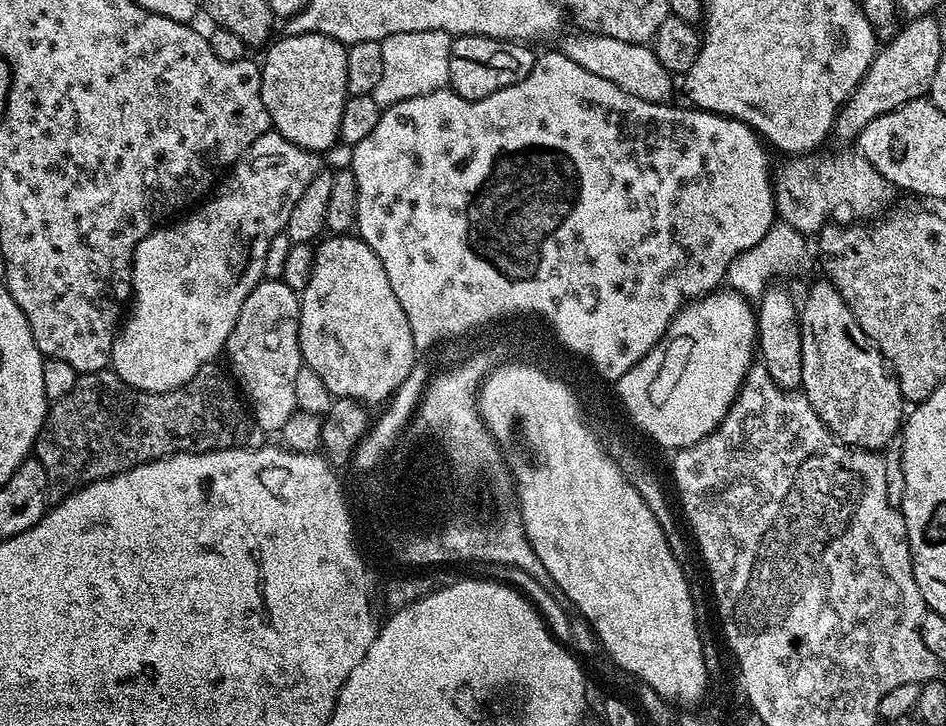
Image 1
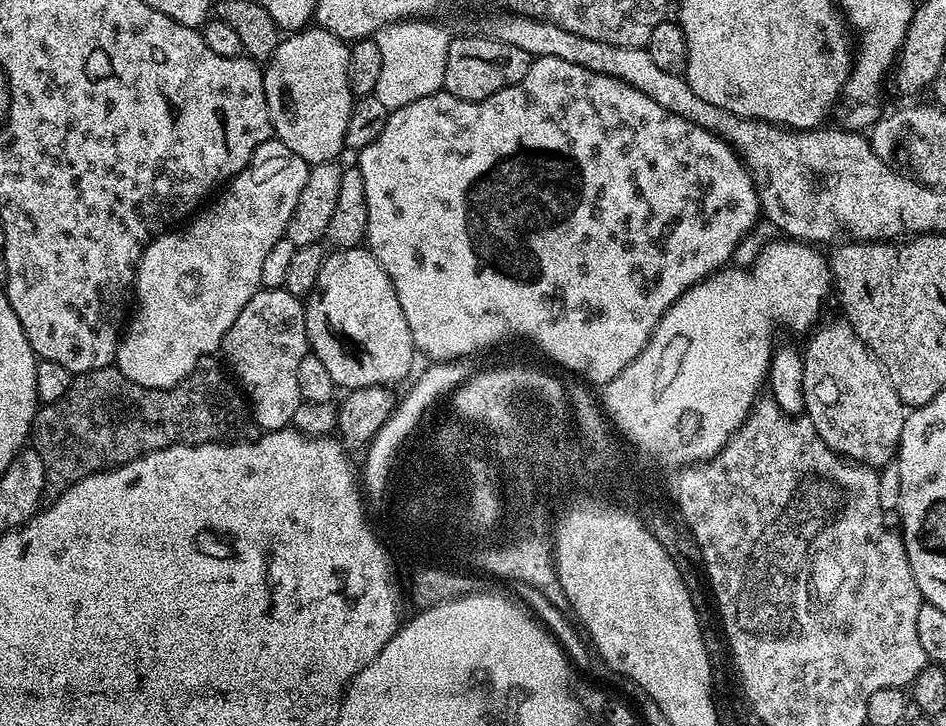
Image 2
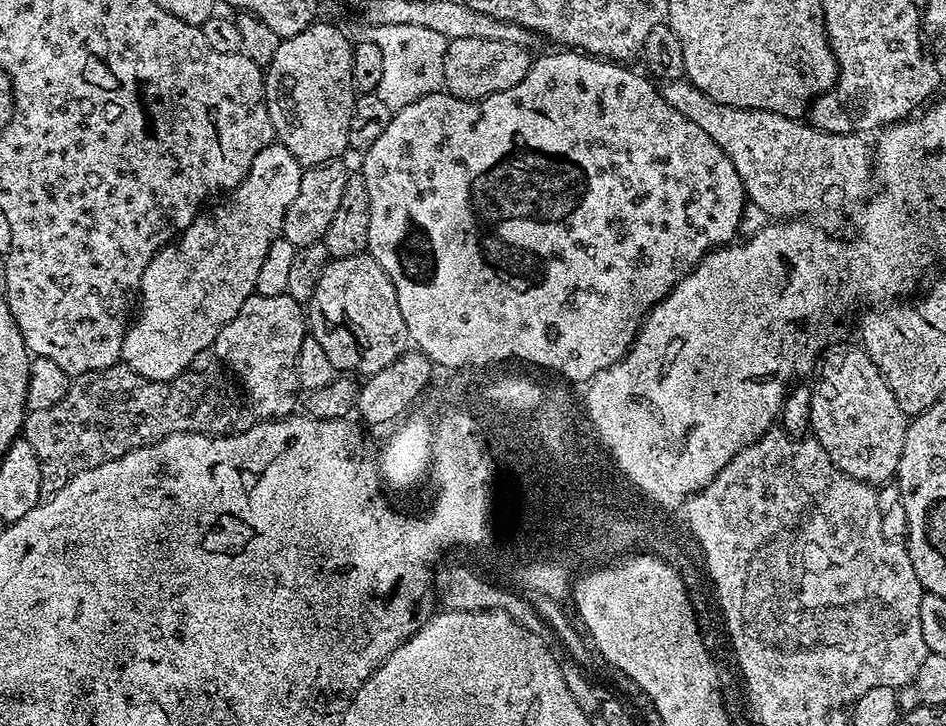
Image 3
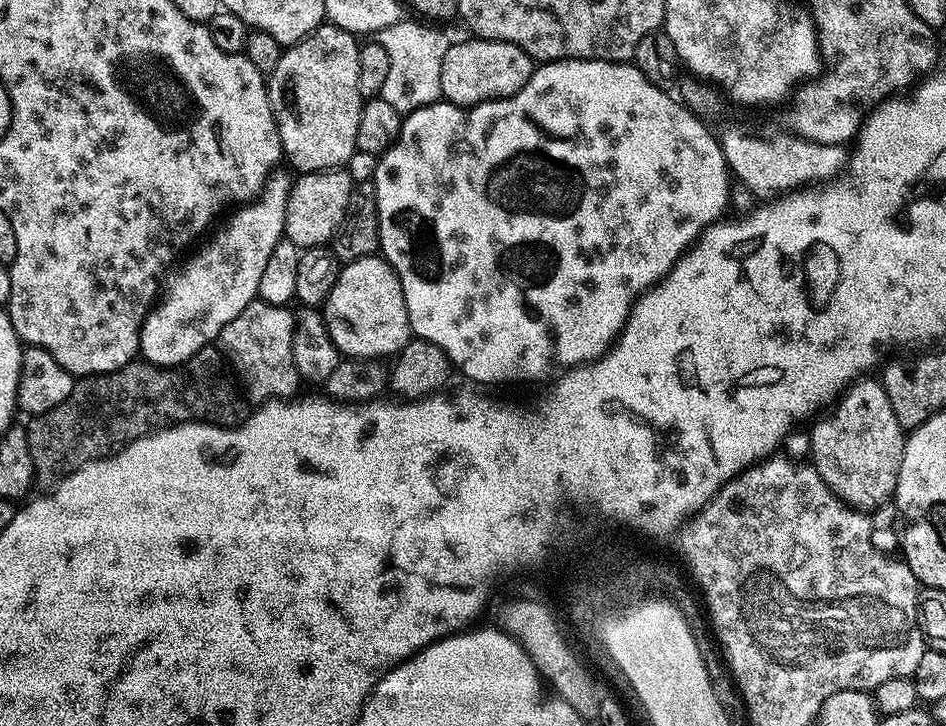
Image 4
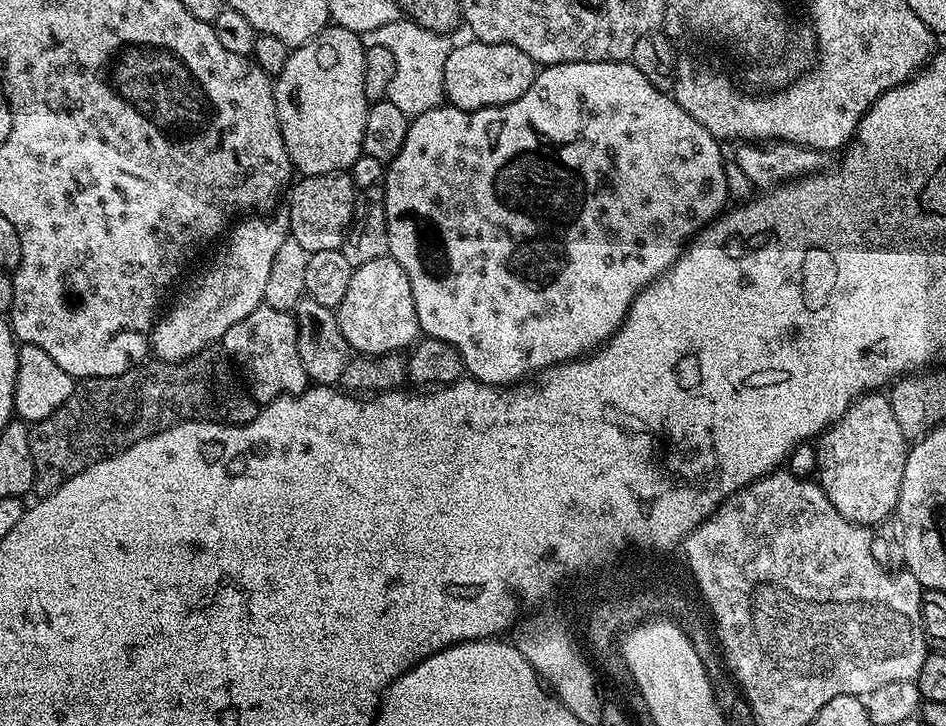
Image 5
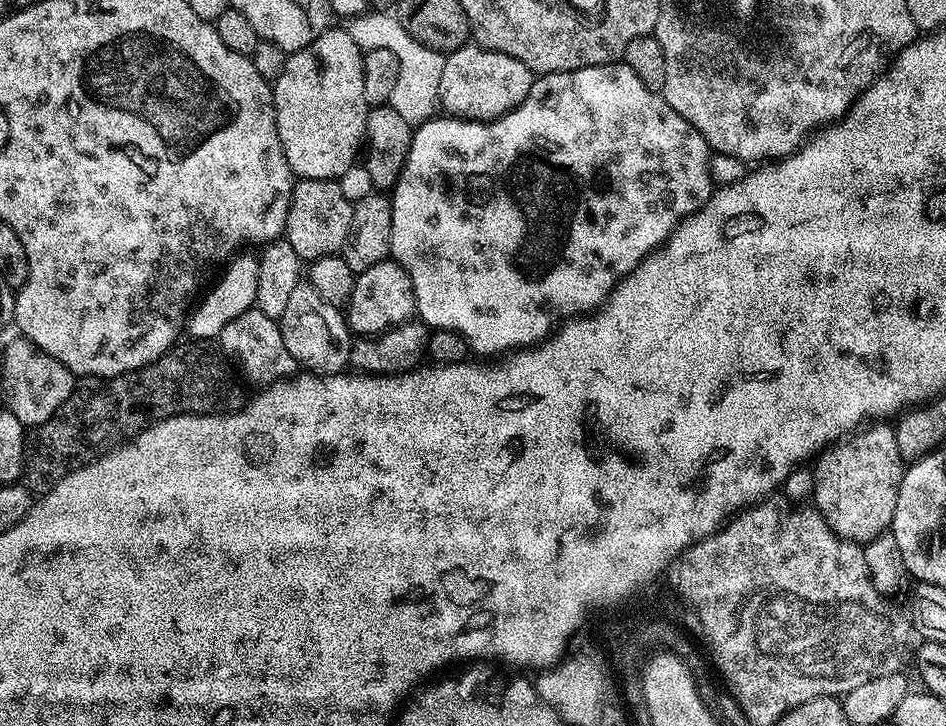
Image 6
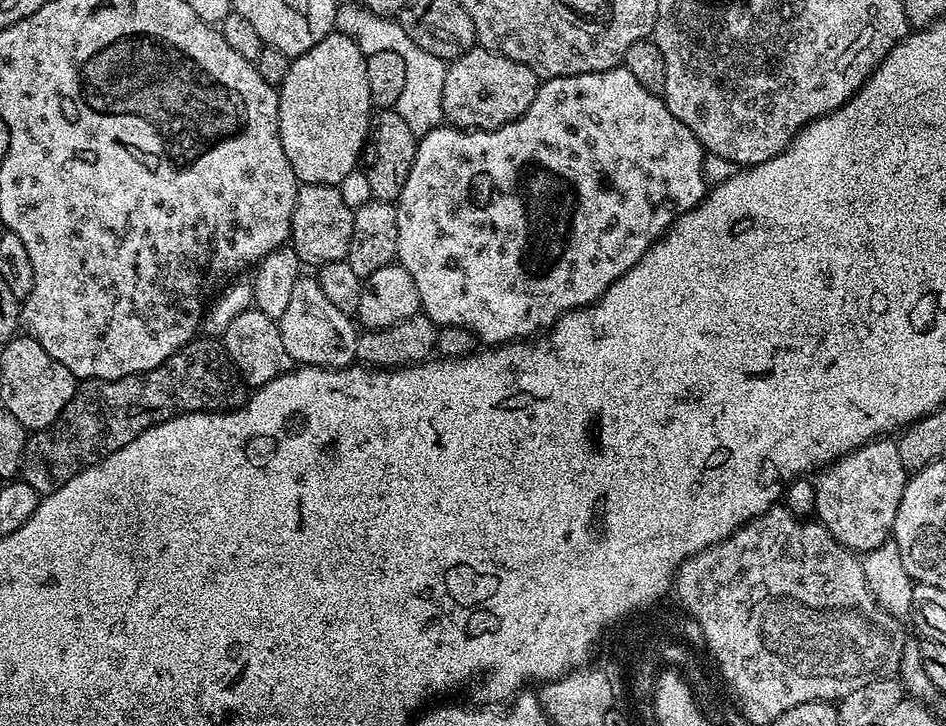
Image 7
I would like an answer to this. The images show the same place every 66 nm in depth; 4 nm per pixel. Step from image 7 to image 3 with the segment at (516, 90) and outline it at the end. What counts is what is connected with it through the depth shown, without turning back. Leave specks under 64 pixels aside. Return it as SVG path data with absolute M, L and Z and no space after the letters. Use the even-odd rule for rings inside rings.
M486 38L450 40L444 59L444 88L449 96L457 96L460 100L484 100L490 94L510 90L510 86L518 86L518 82L526 78L533 59L533 53L529 49L514 46L514 42L486 42Z

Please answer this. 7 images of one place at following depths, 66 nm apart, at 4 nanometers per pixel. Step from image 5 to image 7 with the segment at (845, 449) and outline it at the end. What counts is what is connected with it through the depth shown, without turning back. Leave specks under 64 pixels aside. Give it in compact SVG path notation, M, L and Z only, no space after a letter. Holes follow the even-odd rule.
M877 438L870 440L853 452L841 456L839 460L833 460L819 473L820 480L815 481L815 519L843 548L849 548L857 554L874 550L891 537L894 518L898 518L898 506L902 502L902 494L904 487L908 485L909 475L910 473L902 466L902 454L898 454L895 439Z

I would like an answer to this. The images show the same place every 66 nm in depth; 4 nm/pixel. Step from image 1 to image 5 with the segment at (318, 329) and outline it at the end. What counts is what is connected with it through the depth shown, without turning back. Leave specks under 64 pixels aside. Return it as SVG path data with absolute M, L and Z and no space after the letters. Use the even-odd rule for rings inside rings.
M390 255L382 258L374 258L374 262L366 262L353 267L350 284L346 286L346 294L343 295L339 305L334 309L336 325L342 334L342 338L348 343L353 353L365 356L383 356L395 353L397 350L411 349L417 343L421 335L420 323L414 310L410 282L398 266L398 262Z

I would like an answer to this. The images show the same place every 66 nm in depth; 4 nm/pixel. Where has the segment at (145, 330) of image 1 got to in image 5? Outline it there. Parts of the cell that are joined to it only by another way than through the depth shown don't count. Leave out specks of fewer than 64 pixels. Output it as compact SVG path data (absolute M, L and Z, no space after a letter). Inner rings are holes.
M256 218L241 219L227 233L228 248L213 258L212 265L201 274L196 289L186 293L168 313L165 311L157 319L150 333L150 348L155 359L175 362L195 352L203 352L205 348L223 341L226 330L230 330L234 322L242 322L246 314L264 304L263 290L274 254L289 231L287 223L281 221L279 224L276 220L252 219Z

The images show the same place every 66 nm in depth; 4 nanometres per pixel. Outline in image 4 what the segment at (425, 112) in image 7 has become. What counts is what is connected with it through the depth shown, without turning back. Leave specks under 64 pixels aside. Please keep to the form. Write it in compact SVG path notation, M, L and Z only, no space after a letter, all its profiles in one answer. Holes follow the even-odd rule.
M406 18L374 34L375 43L383 46L386 54L390 54L390 71L382 85L379 99L390 102L390 106L394 106L394 110L402 114L425 108L428 104L437 103L441 99L442 58L446 58L450 37L440 29L442 27L431 28L428 24L431 23Z

